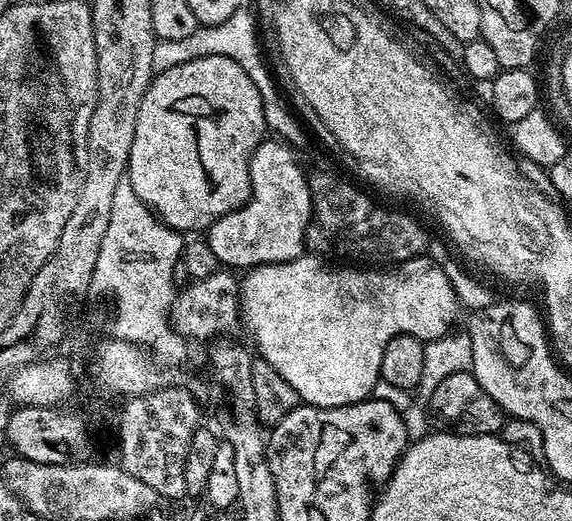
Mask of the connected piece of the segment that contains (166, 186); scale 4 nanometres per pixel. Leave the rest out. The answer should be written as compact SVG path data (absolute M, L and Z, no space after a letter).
M212 56L196 58L192 62L184 62L180 66L172 66L172 70L157 73L150 81L148 90L138 107L136 118L136 138L132 138L130 151L130 166L128 178L132 182L132 190L136 190L139 198L153 210L155 216L170 228L183 234L198 234L209 230L224 214L236 211L240 205L250 201L250 159L256 146L262 143L268 129L265 122L264 106L261 95L248 74L232 58Z

